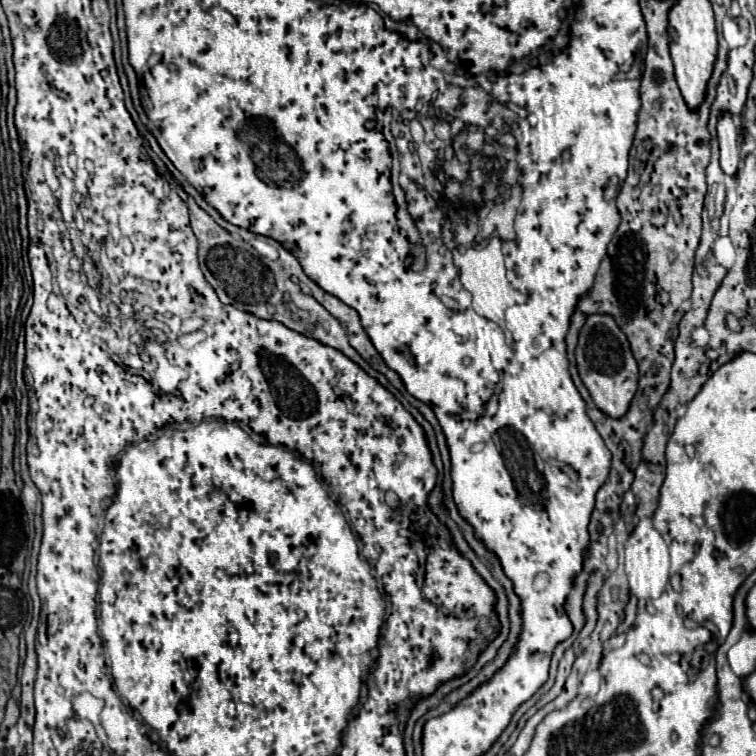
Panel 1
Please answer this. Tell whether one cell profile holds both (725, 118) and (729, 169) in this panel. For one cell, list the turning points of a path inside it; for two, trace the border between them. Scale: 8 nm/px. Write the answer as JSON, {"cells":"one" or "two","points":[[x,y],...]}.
{"cells":"one","points":[[725,144]]}

